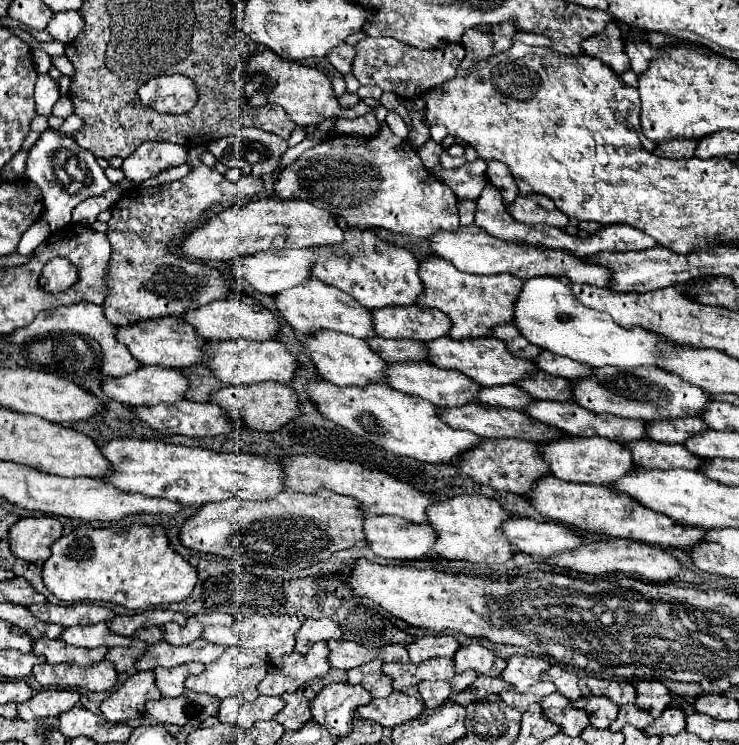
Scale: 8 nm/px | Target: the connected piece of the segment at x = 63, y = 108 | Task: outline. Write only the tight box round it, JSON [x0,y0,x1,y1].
[53,97,73,117]

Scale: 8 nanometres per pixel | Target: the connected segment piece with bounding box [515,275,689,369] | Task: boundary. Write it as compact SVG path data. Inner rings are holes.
M533 277L529 279L523 289L521 289L521 297L517 299L515 303L515 325L519 327L521 335L533 343L533 345L539 345L541 349L547 349L551 353L557 353L557 355L563 355L563 357L569 357L569 359L575 359L575 361L581 361L581 363L587 363L591 367L641 367L641 365L647 365L647 367L659 367L663 359L667 357L675 357L677 353L689 349L689 345L677 345L673 341L665 341L665 337L657 337L657 333L649 333L649 329L641 329L639 325L633 325L633 329L625 329L621 325L617 325L609 313L601 313L597 309L589 309L585 307L581 301L577 301L571 293L571 289L561 283L559 279L555 277Z

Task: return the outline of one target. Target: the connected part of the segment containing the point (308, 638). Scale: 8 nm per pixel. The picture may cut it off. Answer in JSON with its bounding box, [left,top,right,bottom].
[295,619,343,653]

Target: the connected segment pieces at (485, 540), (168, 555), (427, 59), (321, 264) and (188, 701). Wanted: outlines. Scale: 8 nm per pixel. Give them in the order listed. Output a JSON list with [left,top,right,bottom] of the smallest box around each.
[[427,495,515,565],[43,525,197,611],[351,37,465,99],[313,229,423,309],[147,691,219,727]]

